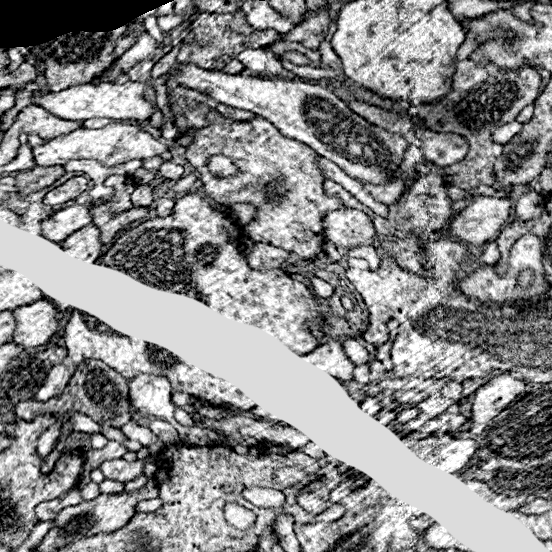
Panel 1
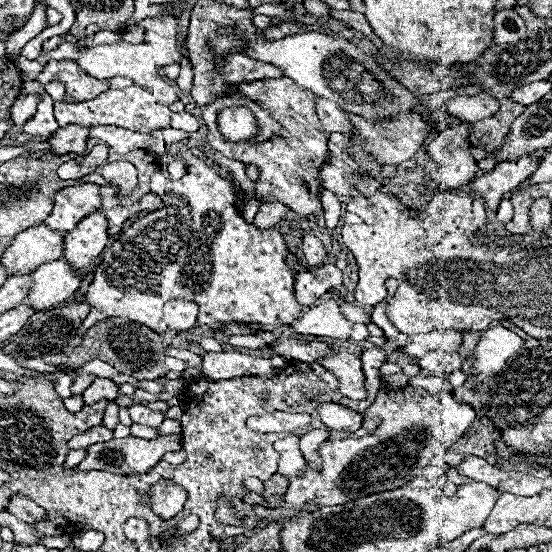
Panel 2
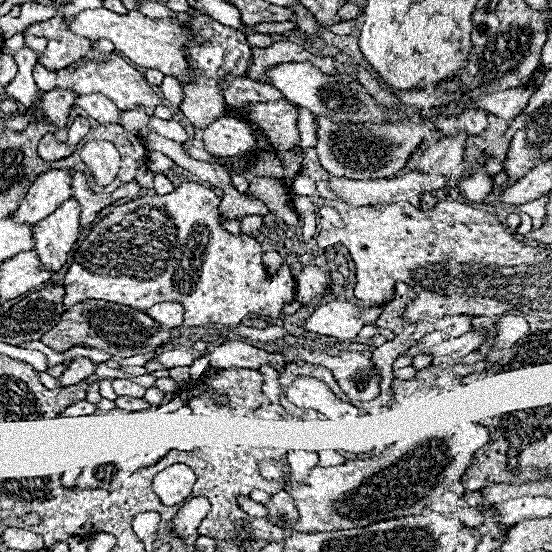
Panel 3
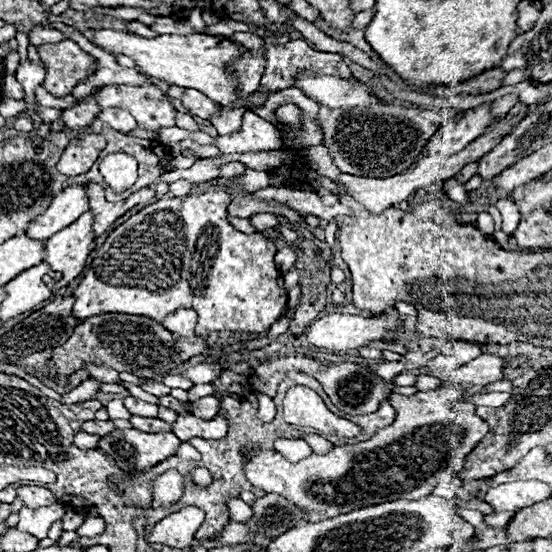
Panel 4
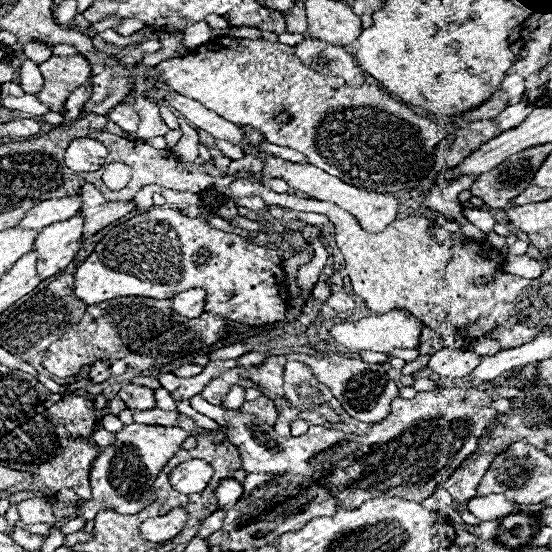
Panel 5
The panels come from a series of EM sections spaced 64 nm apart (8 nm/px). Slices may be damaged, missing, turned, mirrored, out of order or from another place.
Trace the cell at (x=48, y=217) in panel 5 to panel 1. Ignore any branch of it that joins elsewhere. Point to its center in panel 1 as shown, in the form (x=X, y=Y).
(x=59, y=225)

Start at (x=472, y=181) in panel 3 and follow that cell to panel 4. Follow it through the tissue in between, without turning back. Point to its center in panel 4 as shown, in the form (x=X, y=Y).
(x=456, y=191)

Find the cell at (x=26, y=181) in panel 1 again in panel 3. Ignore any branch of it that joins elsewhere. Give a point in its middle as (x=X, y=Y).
(x=57, y=105)

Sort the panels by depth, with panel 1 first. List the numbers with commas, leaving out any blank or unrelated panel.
1, 2, 3, 4, 5

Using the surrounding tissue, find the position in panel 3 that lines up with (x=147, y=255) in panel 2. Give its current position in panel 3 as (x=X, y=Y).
(x=129, y=241)

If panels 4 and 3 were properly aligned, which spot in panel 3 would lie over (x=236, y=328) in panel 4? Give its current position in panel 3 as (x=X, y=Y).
(x=224, y=319)

